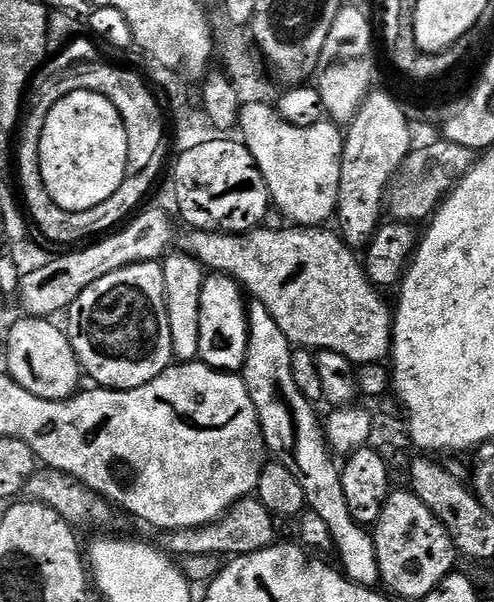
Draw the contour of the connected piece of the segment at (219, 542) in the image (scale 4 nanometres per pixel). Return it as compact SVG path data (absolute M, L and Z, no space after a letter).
M254 495L244 496L236 501L231 508L228 508L218 519L211 524L205 524L199 528L189 528L179 530L171 542L176 550L180 552L180 557L186 558L191 555L222 554L227 558L237 556L248 556L251 552L260 552L263 548L270 548L276 543L275 523L277 517L264 506L263 501Z

